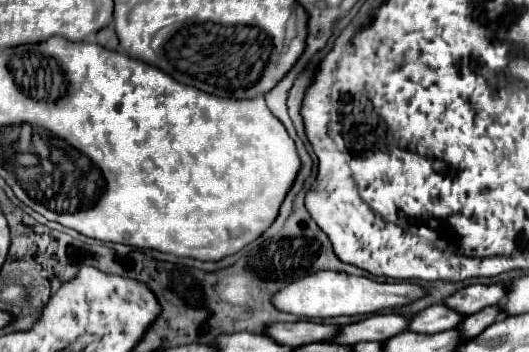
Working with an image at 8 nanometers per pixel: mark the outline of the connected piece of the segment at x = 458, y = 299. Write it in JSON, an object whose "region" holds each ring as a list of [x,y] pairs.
{"region":[[[497,283],[497,285],[469,285],[463,287],[459,291],[455,291],[455,295],[447,297],[443,301],[445,307],[449,307],[451,311],[457,311],[461,315],[471,315],[475,311],[481,311],[489,305],[497,305],[503,303],[505,299],[505,285]]]}

